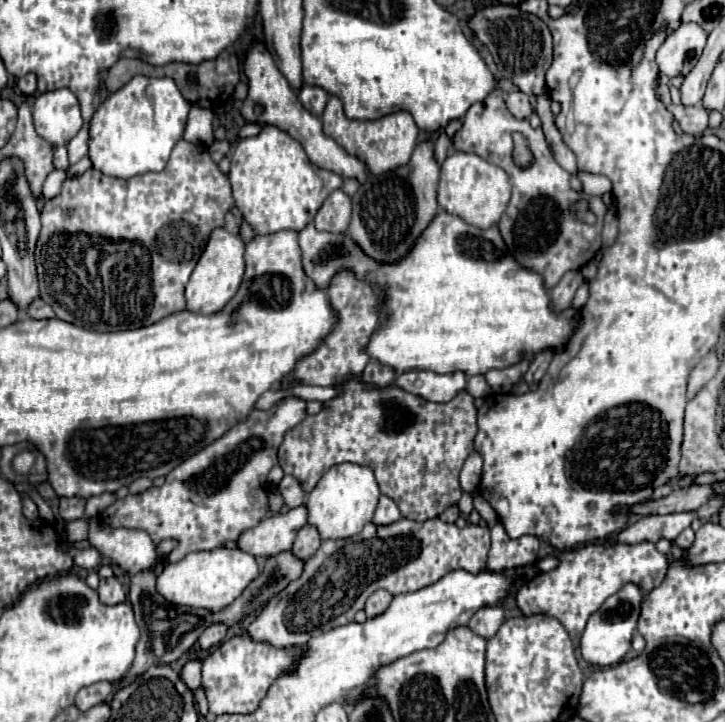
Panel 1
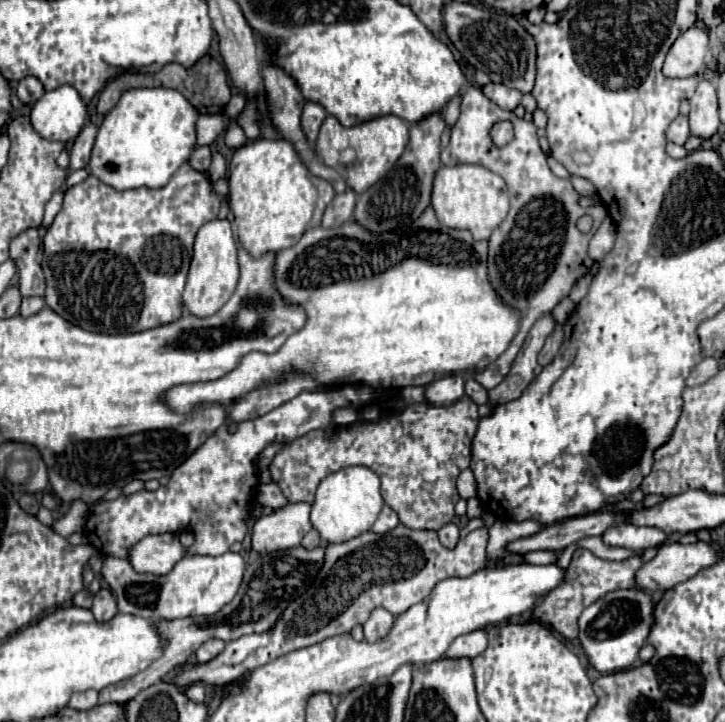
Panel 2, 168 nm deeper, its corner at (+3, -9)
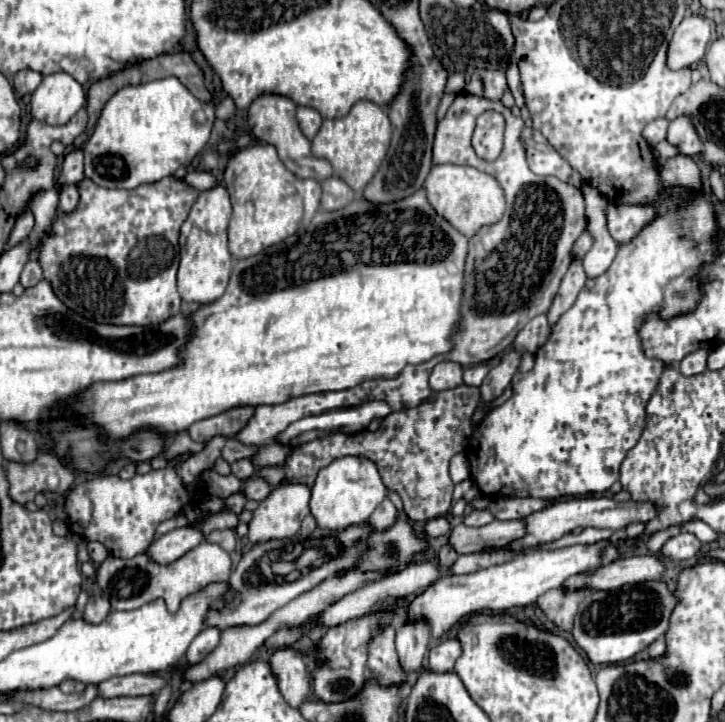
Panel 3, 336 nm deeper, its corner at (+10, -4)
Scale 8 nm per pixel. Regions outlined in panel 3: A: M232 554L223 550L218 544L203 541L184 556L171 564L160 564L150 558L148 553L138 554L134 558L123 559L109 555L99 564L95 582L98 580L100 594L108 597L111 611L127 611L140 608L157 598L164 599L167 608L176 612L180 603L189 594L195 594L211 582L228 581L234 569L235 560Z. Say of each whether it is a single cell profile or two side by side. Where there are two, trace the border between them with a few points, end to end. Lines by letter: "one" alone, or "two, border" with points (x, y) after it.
A: one

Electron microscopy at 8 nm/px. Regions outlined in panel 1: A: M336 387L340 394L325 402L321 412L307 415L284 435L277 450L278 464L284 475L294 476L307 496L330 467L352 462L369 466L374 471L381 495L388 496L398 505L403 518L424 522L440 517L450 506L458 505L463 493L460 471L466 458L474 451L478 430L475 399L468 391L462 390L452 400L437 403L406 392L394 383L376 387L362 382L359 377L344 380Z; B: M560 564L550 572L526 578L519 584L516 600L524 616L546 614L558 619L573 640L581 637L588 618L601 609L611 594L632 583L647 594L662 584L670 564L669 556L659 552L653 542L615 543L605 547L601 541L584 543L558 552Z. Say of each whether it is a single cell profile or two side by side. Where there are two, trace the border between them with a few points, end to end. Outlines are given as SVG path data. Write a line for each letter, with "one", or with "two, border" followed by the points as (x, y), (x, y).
A: one
B: one

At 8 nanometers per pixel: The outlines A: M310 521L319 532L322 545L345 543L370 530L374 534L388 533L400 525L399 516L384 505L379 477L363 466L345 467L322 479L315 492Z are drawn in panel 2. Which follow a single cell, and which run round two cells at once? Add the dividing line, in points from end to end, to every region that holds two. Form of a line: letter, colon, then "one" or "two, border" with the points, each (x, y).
A: two, border (383, 504), (370, 526), (371, 529)

